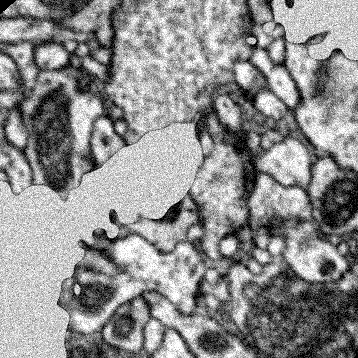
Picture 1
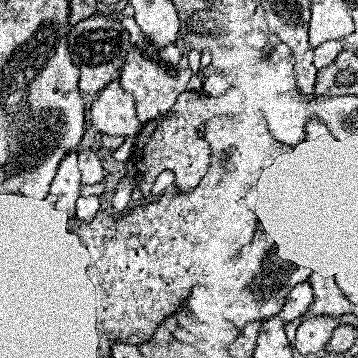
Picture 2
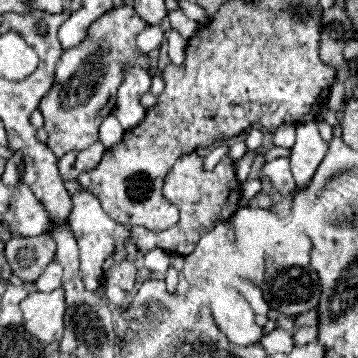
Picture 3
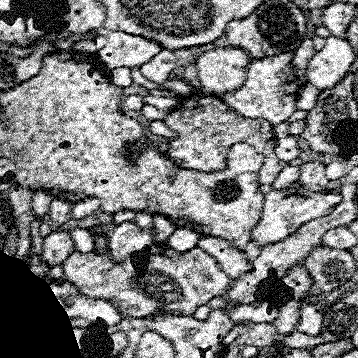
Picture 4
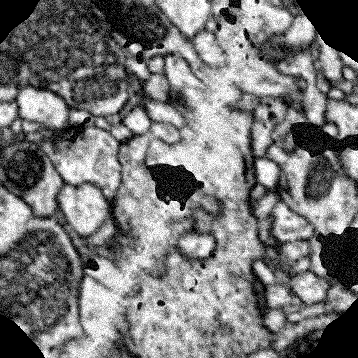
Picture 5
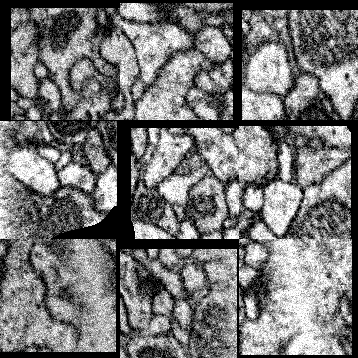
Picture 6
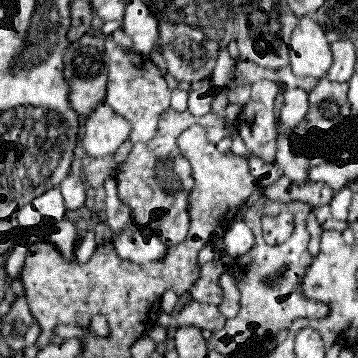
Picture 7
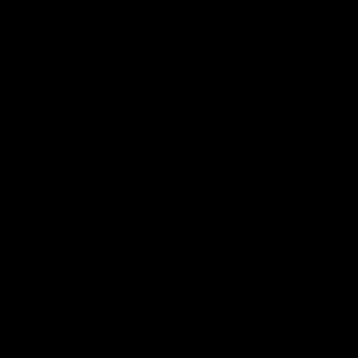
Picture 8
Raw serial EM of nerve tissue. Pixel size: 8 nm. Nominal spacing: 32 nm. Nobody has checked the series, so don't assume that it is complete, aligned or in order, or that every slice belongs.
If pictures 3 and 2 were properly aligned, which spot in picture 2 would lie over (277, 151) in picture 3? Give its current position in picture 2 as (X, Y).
(95, 193)

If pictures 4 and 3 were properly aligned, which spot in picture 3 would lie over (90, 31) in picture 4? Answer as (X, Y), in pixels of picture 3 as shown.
(338, 123)

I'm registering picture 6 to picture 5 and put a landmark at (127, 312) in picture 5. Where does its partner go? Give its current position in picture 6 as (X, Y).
(265, 173)

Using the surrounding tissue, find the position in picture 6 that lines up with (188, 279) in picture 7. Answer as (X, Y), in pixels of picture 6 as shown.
(243, 338)

